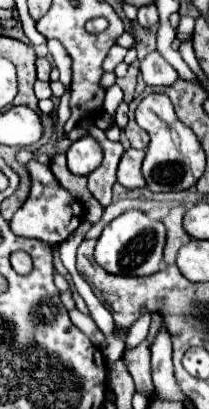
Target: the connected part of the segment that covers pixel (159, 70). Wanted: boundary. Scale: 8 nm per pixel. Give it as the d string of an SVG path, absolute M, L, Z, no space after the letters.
M157 50L143 58L141 74L147 86L171 86L179 78L175 68Z

